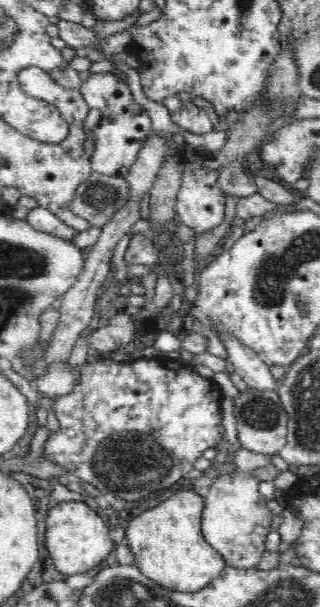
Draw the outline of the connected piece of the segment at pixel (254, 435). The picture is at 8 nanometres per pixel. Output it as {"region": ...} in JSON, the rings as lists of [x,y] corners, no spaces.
{"region":[[[248,388],[234,398],[233,403],[238,430],[237,438],[241,447],[254,453],[270,456],[278,454],[287,442],[287,421],[289,420],[287,411],[281,404],[279,393],[276,390]]]}

